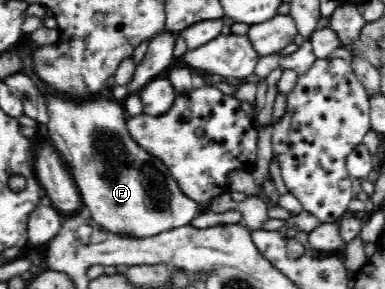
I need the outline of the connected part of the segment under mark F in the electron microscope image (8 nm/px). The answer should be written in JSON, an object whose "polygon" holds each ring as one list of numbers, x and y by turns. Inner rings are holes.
{"polygon":[[47,96,45,98,45,101,47,105,47,113,49,114,49,122,45,126,47,131,45,132,44,137,46,137,46,133,48,133,48,135,50,135,52,139,54,139,54,141,52,141,52,145,56,147,56,151,59,152,66,166,70,167,70,171,71,171,71,174,73,175,74,181,78,183,77,185,78,189,80,189,80,193,82,193,83,205,88,207,88,209,90,210,90,213,91,213,90,219,92,219,92,221,100,225,102,229,114,235,118,235,122,238,134,238,136,240,143,240,143,239,148,239,149,237,154,237,155,235,158,235,159,233,164,233,164,232,170,231,171,229,176,229,177,227,184,227,185,225,191,225,192,219,194,219,195,217,199,215,199,213,201,213,201,208,200,208,199,203,197,201,194,201,194,199,186,195,181,190,181,187,178,185,178,182,172,177,172,174,168,171,168,168,162,165,162,162,160,162,160,159,152,157,150,154,147,154,146,151,141,150,140,148,138,148,138,146,134,145,134,142,132,142,130,139,130,134,126,133,126,126,124,126,124,121,126,121,126,118,124,118,124,108,122,108,122,106,118,104,117,102,114,102,113,98,111,98,110,96,106,96,106,97,103,96,102,99,94,99,93,102,88,102,82,105,77,105,75,103,70,103,70,102,62,102,62,99,50,98,50,96]]}

